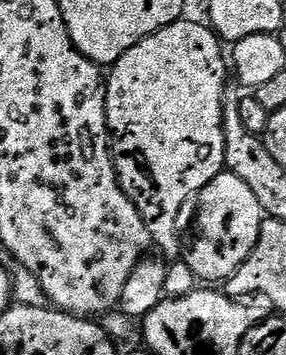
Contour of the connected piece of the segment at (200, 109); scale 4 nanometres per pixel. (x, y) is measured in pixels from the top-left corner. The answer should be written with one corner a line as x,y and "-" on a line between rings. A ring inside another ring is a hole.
180,19
174,21
169,27
158,29
153,35
149,35
145,39
141,39
141,43
137,43
133,47
129,47
129,51
125,51
125,55
121,55
121,59
117,59
114,65
110,66
108,76
105,81
105,92
107,94
107,128
109,130
111,146
111,160
115,163
115,173
119,176
119,186
125,191
125,195
137,207
137,211
141,215
141,219
145,223
145,227
151,232
151,240
167,257
178,258
181,253
181,237
175,234
175,228
178,227
179,212
187,205
187,200
194,198
196,195
212,181
218,173
224,172
225,166
225,135
223,134
223,106
227,93
227,77
229,81
229,61
225,56
224,46
221,44
220,38
214,29
206,24
198,25
195,21
187,21
188,19

